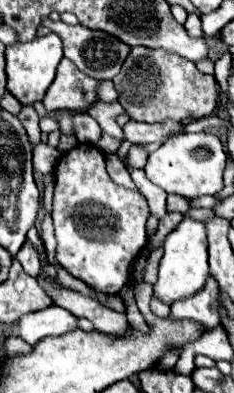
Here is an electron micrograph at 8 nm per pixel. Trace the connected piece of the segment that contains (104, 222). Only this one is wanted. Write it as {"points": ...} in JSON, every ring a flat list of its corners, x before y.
{"points":[[77,144,73,150,65,152,55,168,55,196,53,196,53,222,57,238,57,262,75,278,83,280,97,292,119,294,121,286,127,284,127,270,131,262,139,256,141,248,147,244,145,224,149,218,147,200,139,190,127,190,117,186,107,170,105,156,93,144]]}

